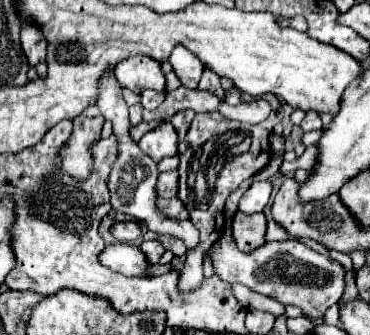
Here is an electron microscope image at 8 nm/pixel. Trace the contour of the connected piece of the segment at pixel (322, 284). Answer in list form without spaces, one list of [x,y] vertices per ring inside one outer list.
[[[220,238],[220,244],[210,248],[212,264],[224,282],[240,282],[250,290],[270,296],[280,304],[298,306],[310,318],[322,318],[324,312],[336,304],[344,290],[344,268],[302,242],[288,238],[284,242],[266,242],[254,252],[240,252],[232,238]]]

